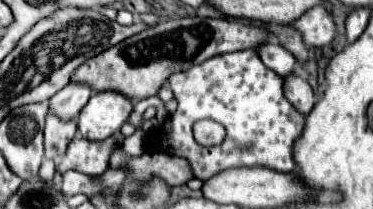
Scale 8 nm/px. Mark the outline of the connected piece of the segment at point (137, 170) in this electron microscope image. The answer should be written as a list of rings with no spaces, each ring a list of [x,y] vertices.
[[[116,148],[112,154],[112,168],[124,168],[128,166],[132,170],[130,178],[140,178],[144,180],[144,176],[160,176],[164,178],[170,186],[178,186],[178,184],[186,184],[188,180],[192,180],[192,168],[184,158],[178,156],[168,156],[164,152],[144,152],[138,158],[126,158],[122,154],[122,148]]]

